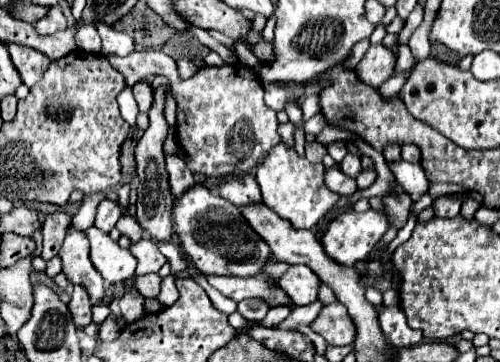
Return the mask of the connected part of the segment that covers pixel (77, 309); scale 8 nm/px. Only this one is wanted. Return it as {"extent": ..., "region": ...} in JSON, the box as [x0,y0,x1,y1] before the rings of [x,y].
{"extent":[67,287,91,329],"region":[[[75,287],[67,307],[69,307],[69,313],[73,315],[73,323],[79,329],[83,329],[91,323],[91,301],[89,301],[89,295],[85,293],[85,289]]]}

